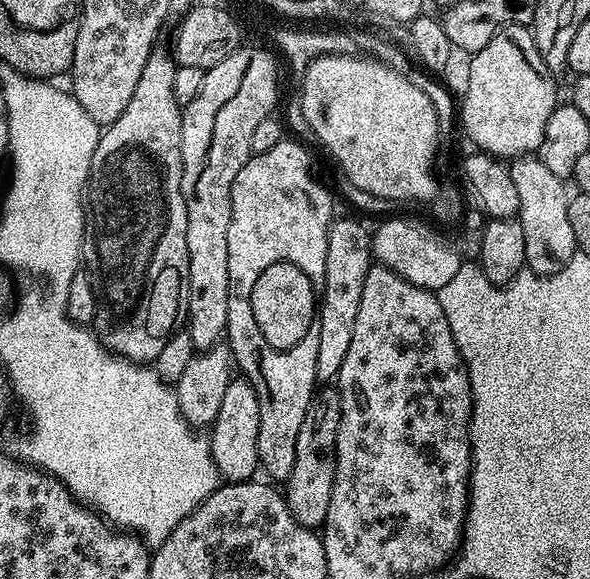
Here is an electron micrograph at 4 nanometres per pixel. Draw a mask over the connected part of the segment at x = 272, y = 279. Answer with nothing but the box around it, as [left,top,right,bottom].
[248,259,321,355]

